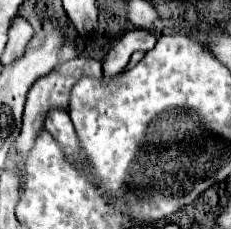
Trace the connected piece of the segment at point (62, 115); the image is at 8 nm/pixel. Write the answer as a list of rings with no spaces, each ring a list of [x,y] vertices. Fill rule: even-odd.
[[[51,108],[47,118],[45,118],[45,130],[51,132],[51,136],[63,146],[67,158],[75,160],[77,164],[83,164],[83,154],[77,142],[77,134],[73,128],[73,122],[69,114],[61,108]]]

